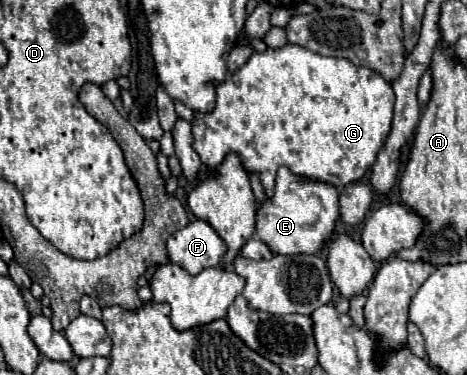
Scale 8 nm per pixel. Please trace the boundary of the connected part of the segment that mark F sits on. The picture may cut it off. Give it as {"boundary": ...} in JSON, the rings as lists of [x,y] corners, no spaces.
{"boundary":[[[192,221],[184,229],[176,231],[168,241],[170,263],[182,267],[190,275],[198,275],[202,269],[218,267],[226,253],[224,241],[206,221]]]}

